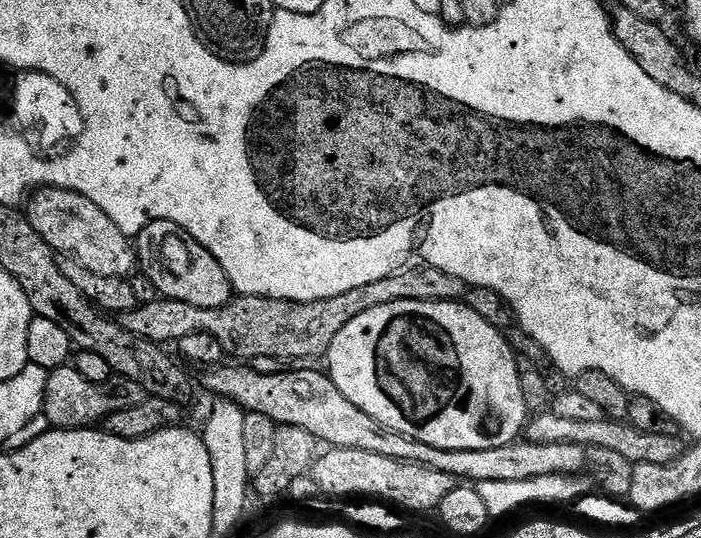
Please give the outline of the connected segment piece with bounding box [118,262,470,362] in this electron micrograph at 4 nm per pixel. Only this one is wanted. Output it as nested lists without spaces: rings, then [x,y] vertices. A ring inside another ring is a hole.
[[[409,262],[400,268],[394,274],[390,274],[386,278],[378,278],[378,282],[366,282],[366,286],[358,286],[355,290],[346,290],[346,294],[338,294],[338,298],[326,298],[325,300],[315,300],[314,302],[294,302],[293,300],[272,300],[269,296],[241,296],[237,295],[231,304],[223,304],[221,308],[199,308],[198,306],[190,306],[190,302],[178,302],[177,300],[165,300],[163,298],[155,298],[149,304],[141,303],[132,312],[119,313],[118,323],[125,328],[130,334],[138,334],[142,338],[146,338],[150,342],[159,344],[161,346],[168,346],[168,343],[178,342],[182,338],[188,337],[190,334],[210,334],[210,338],[214,338],[222,345],[225,357],[234,359],[236,362],[251,362],[256,358],[266,358],[269,356],[272,359],[281,362],[287,360],[296,360],[292,362],[312,362],[315,356],[323,357],[327,353],[328,348],[334,342],[334,338],[338,338],[338,333],[346,327],[349,322],[354,322],[354,318],[358,318],[358,314],[366,314],[366,310],[374,310],[374,306],[386,306],[390,302],[460,302],[467,297],[470,291],[470,285],[462,282],[462,278],[454,278],[454,274],[446,274],[442,270],[438,270],[438,266],[430,266],[423,262]]]

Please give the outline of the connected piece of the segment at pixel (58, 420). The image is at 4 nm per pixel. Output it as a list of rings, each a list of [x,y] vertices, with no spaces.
[[[65,366],[55,368],[48,374],[42,415],[49,419],[51,427],[56,430],[88,430],[99,425],[110,414],[138,406],[144,399],[146,394],[138,382],[116,378],[106,384],[95,384],[86,382],[86,378],[82,378],[74,366]]]

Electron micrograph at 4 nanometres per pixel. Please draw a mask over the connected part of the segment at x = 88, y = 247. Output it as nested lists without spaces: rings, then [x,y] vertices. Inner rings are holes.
[[[42,188],[31,193],[26,204],[26,215],[30,226],[42,234],[52,251],[60,256],[70,256],[78,261],[90,274],[102,274],[102,278],[131,277],[138,268],[133,241],[90,198],[65,188]]]

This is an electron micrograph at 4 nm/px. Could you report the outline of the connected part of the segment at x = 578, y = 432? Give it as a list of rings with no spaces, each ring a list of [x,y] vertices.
[[[545,410],[533,415],[526,424],[526,439],[530,442],[570,442],[583,448],[602,447],[615,450],[622,454],[633,466],[649,464],[650,466],[666,466],[682,455],[682,442],[680,436],[670,434],[646,434],[638,430],[633,424],[622,420],[609,420],[607,418],[598,422],[574,422],[574,418],[558,418],[554,410]]]

